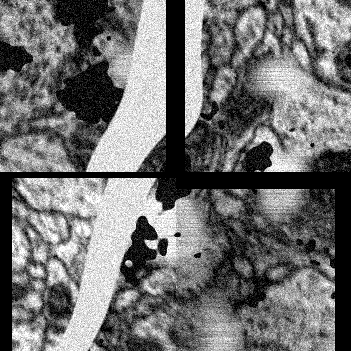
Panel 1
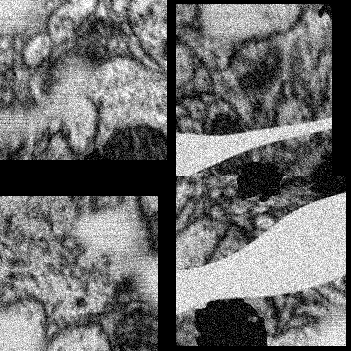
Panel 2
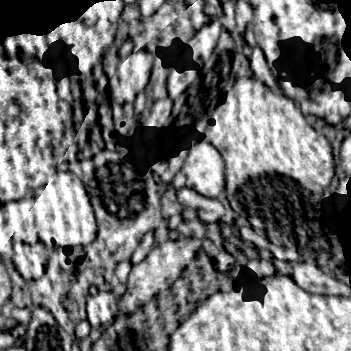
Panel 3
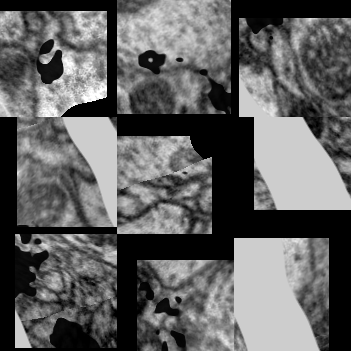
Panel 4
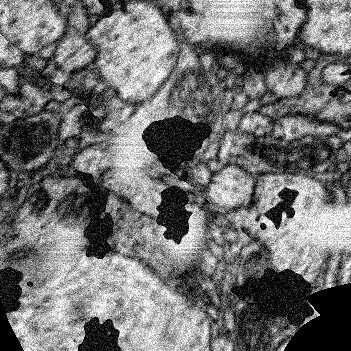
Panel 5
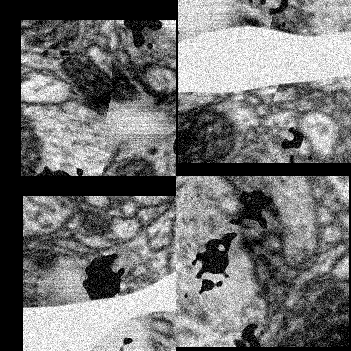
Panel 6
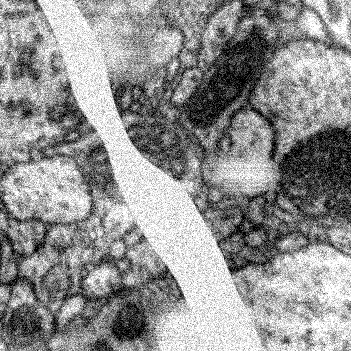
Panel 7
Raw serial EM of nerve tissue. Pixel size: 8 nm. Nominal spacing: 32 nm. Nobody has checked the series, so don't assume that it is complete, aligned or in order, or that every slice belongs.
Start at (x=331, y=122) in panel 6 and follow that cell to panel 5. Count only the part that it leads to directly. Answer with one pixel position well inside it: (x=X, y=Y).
(x=282, y=79)

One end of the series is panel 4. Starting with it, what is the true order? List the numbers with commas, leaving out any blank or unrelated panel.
4, 6, 1, 7, 3, 2, 5

